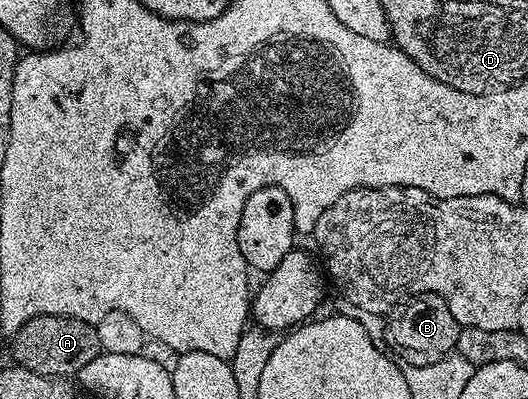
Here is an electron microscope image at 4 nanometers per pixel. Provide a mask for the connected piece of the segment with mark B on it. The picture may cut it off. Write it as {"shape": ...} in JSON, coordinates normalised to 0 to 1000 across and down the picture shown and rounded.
{"shape":[[[828,737],[795,739],[746,769],[729,810],[735,875],[741,872],[765,915],[788,925],[805,925],[856,885],[864,875],[875,825],[854,787],[845,754]]]}

